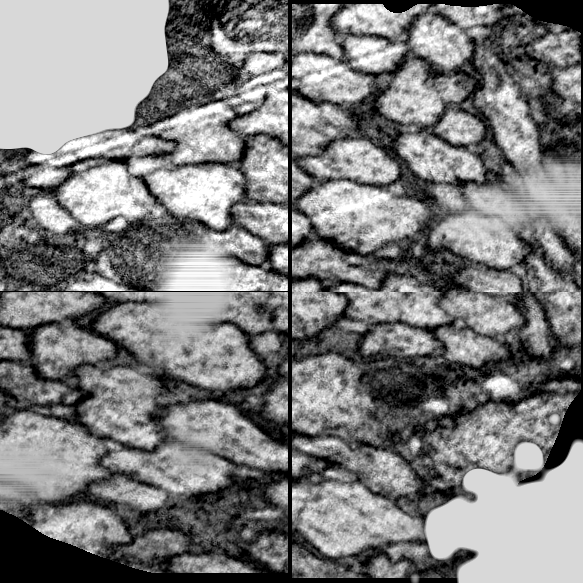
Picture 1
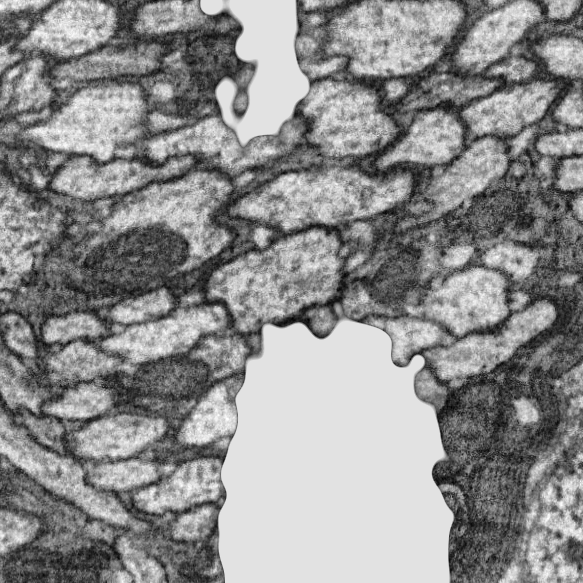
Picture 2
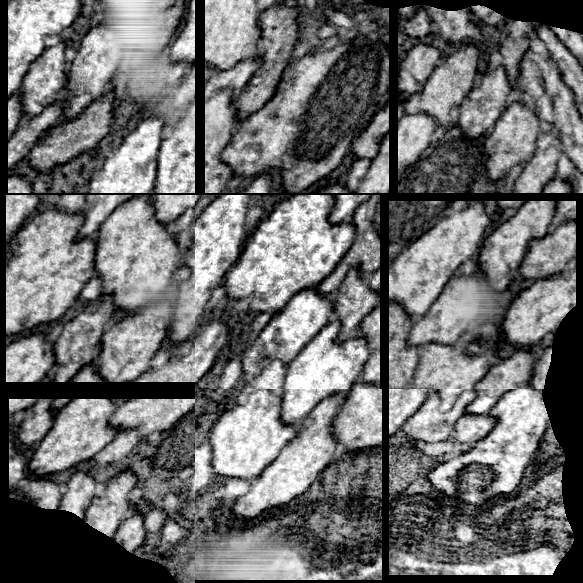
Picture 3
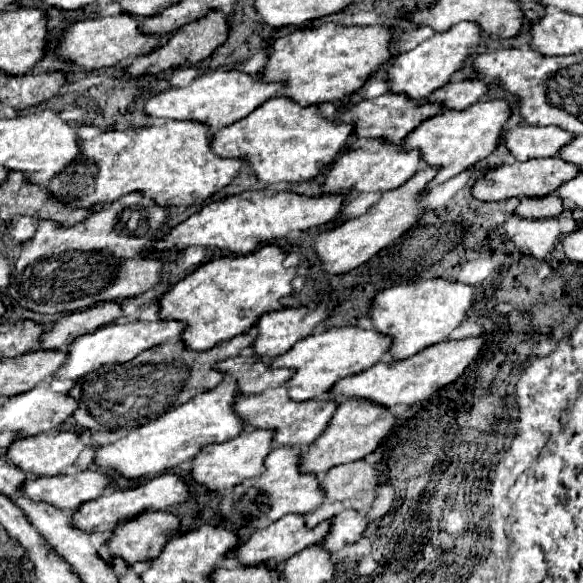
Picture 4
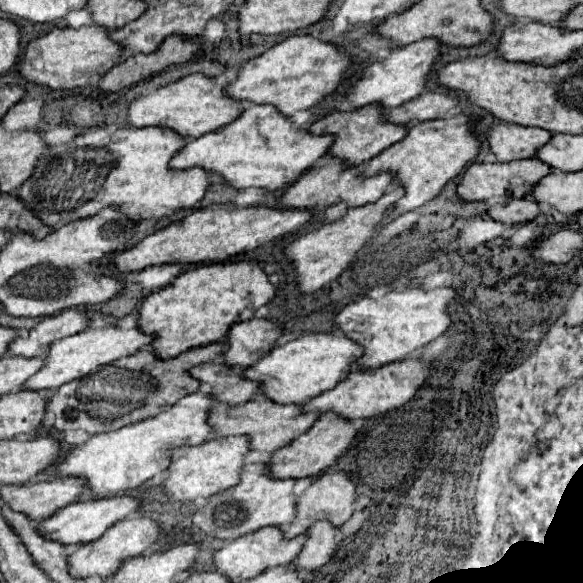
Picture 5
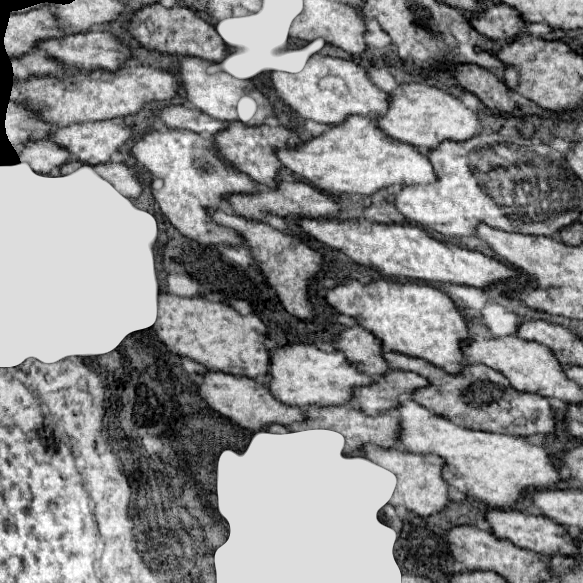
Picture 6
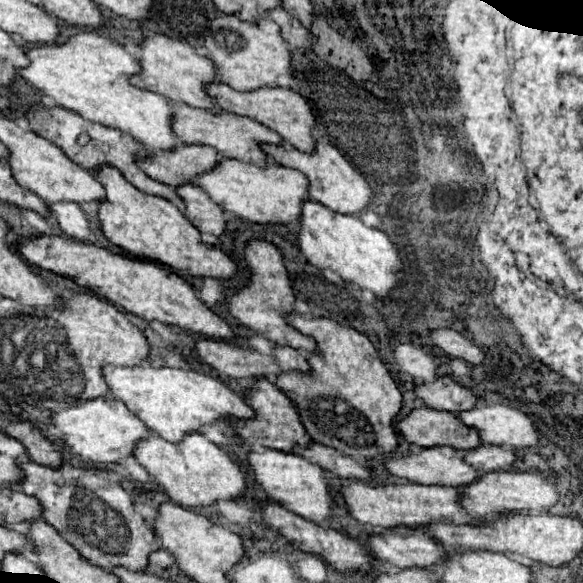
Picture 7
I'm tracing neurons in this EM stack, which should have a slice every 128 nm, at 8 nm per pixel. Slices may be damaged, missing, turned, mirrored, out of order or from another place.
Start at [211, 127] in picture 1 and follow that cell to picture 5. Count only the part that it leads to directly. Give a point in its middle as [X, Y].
[310, 455]

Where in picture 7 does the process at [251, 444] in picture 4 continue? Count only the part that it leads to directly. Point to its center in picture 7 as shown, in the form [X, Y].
[174, 69]

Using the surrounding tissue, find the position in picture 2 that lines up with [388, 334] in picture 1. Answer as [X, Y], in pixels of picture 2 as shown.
[181, 295]

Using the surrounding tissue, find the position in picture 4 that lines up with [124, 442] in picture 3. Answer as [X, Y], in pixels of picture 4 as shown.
[480, 170]

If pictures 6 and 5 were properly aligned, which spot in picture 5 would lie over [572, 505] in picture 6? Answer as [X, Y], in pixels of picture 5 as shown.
[10, 505]

